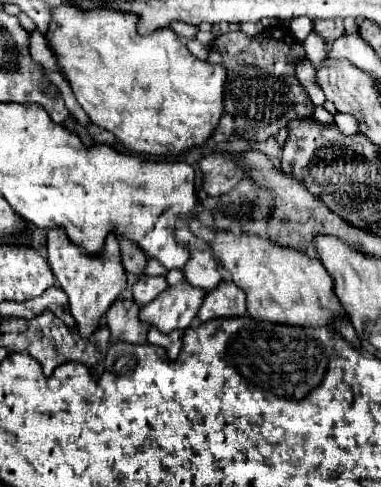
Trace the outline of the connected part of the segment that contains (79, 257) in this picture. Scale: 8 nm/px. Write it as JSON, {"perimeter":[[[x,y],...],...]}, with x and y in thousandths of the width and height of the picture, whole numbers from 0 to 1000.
{"perimeter":[[[136,468],[126,476],[126,538],[152,571],[157,591],[178,604],[184,620],[184,645],[194,649],[205,665],[205,682],[215,694],[231,694],[283,641],[283,632],[315,612],[315,604],[331,591],[331,559],[315,538],[315,509],[310,509],[310,485],[299,476],[283,480],[273,513],[262,522],[231,522],[226,513],[205,509],[163,468]]]}

